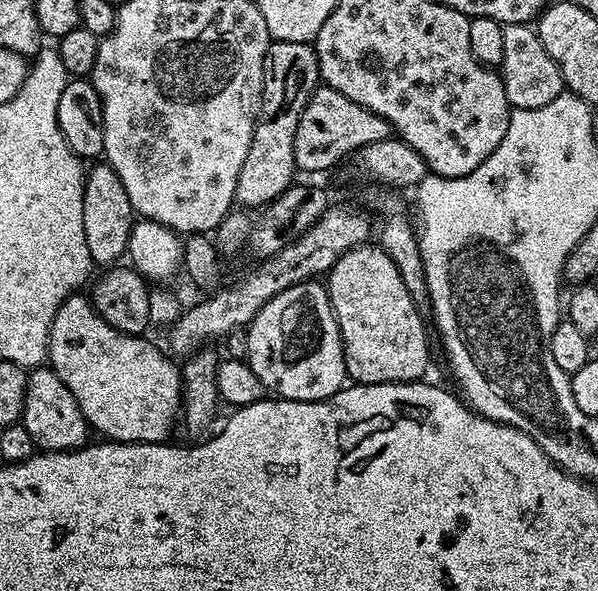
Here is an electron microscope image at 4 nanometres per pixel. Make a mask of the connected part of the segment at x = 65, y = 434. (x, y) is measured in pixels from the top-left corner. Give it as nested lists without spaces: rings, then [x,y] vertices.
[[[41,365],[29,374],[22,422],[40,451],[74,451],[90,439],[88,422],[82,409],[78,409],[78,401],[74,401],[74,393],[62,385],[48,365]]]

